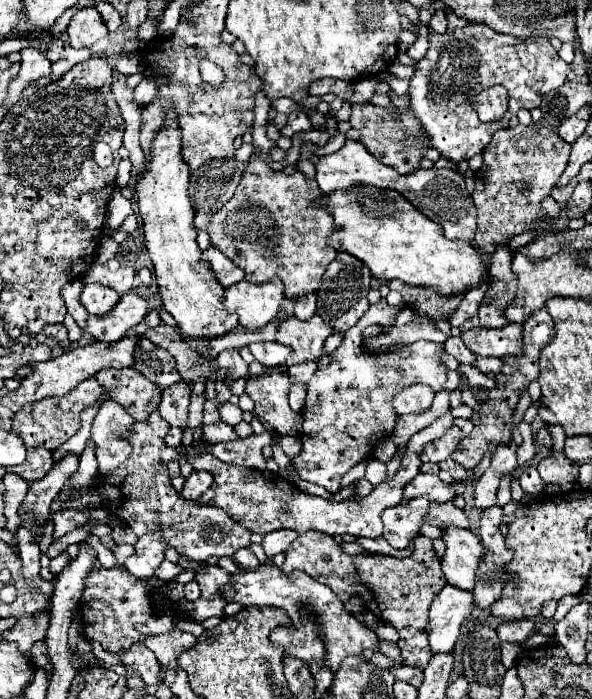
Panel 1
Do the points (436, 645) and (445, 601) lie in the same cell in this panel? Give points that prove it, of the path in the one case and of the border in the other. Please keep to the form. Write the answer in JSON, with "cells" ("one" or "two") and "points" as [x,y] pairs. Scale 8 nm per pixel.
{"cells":"one","points":[[438,623]]}

